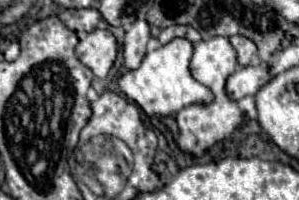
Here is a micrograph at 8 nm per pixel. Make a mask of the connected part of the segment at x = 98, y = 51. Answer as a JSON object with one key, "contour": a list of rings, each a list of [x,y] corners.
{"contour":[[[94,29],[76,45],[76,57],[86,65],[96,77],[104,79],[116,59],[118,45],[110,31]]]}

